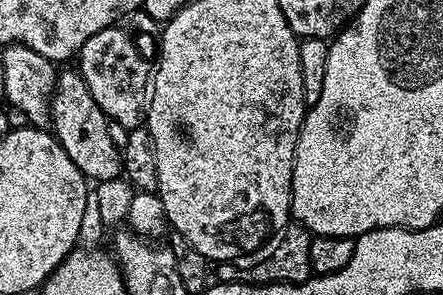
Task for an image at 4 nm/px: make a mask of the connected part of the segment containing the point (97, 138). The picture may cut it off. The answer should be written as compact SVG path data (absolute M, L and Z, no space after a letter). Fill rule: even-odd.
M60 70L55 76L55 92L51 95L51 122L53 134L59 140L65 153L69 153L69 161L81 169L81 173L89 181L100 179L107 183L110 179L120 178L121 147L111 136L112 128L103 110L93 101L89 94L89 85L79 76L78 70Z

